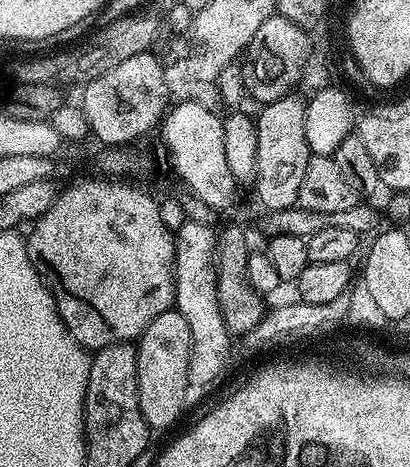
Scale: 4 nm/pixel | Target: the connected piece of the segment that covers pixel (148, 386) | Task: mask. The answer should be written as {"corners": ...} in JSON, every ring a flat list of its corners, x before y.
{"corners":[[178,309,163,311,159,319,151,319,151,323,140,335,137,346,137,394,139,407,150,430,169,429,181,417,181,408,185,405,185,392,191,389,189,384,189,364,191,363,191,327,187,327,187,319]]}

